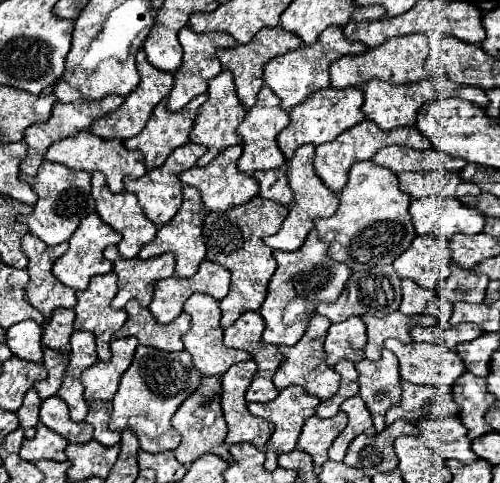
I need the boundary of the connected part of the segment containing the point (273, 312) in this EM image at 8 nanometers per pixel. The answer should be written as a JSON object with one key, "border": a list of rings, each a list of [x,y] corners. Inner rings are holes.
{"border":[[[313,231],[313,237],[309,237],[307,245],[303,245],[301,249],[297,249],[293,253],[273,251],[273,255],[277,259],[277,271],[269,281],[267,299],[261,307],[261,315],[265,319],[265,331],[263,331],[261,339],[271,345],[295,345],[303,335],[303,325],[301,323],[283,325],[285,307],[297,297],[307,297],[311,309],[315,309],[315,305],[321,301],[333,303],[333,299],[337,299],[341,289],[345,287],[345,281],[349,279],[349,267],[345,267],[345,263],[333,261],[327,255],[327,243],[323,239],[319,239],[315,231]]]}

